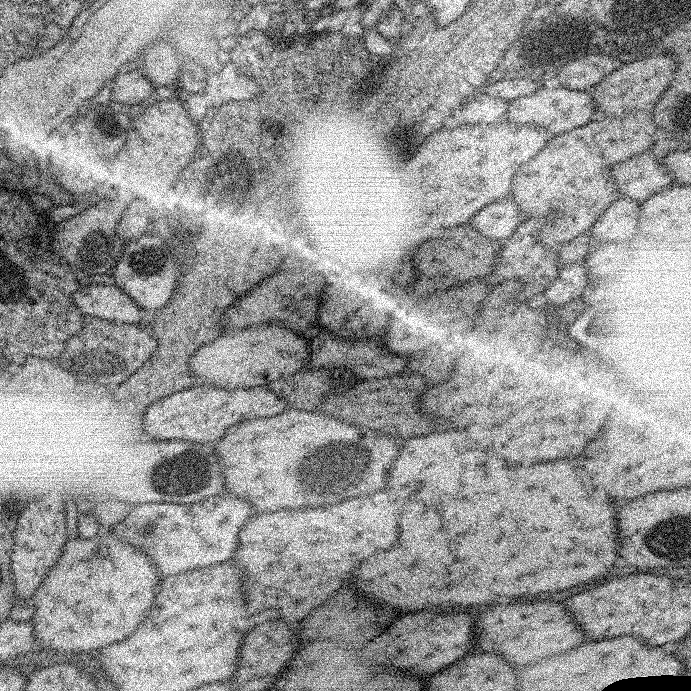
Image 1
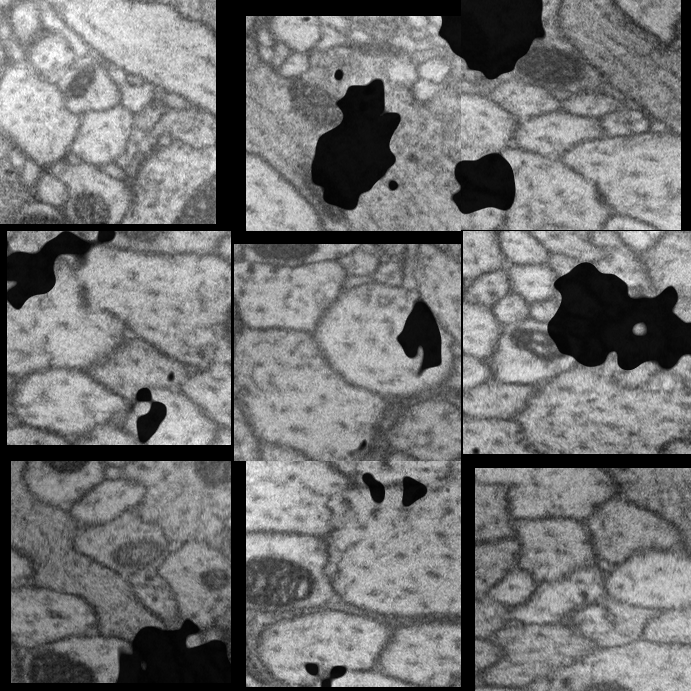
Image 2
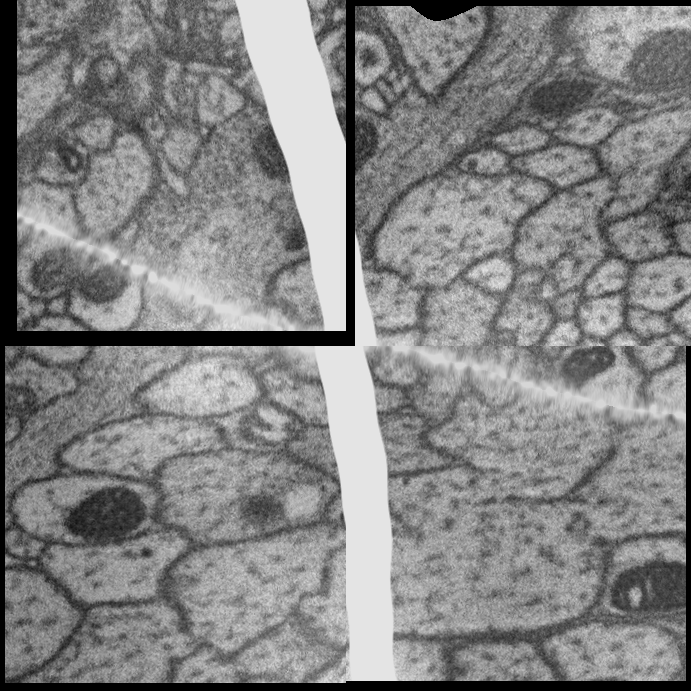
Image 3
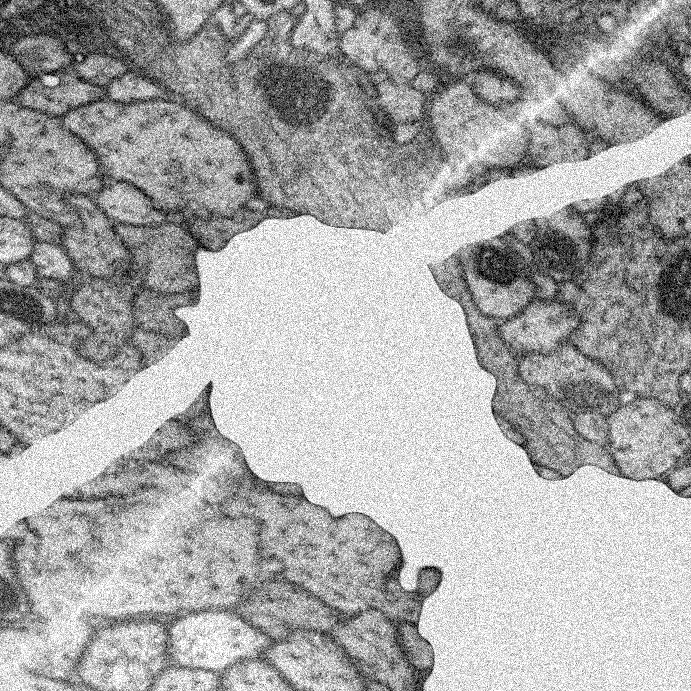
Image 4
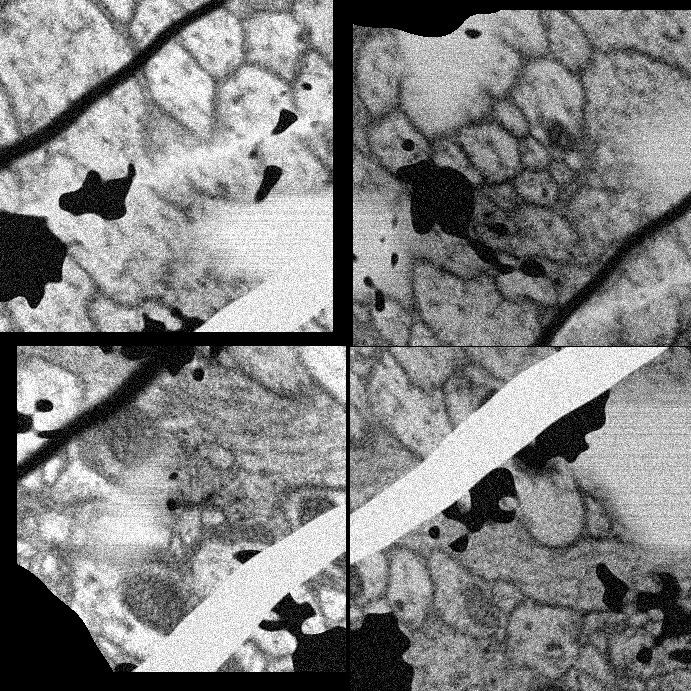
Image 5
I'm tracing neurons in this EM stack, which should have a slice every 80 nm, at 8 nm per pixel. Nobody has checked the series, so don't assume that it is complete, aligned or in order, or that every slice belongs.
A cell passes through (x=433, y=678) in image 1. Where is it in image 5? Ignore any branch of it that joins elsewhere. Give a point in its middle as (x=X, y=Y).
(x=217, y=39)

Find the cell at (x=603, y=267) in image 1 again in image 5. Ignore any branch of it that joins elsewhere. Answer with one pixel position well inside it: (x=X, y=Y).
(x=496, y=155)

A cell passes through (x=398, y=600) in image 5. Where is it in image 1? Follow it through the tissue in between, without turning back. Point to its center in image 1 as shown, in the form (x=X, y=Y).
(x=106, y=303)

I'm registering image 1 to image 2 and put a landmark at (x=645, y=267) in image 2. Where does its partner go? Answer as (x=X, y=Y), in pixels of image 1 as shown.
(x=510, y=256)

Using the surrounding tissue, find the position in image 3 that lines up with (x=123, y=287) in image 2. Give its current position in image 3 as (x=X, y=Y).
(x=276, y=576)

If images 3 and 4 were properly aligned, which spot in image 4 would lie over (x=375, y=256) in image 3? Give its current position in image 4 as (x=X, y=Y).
(x=265, y=196)

